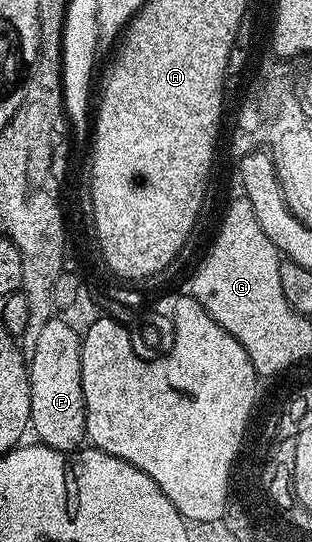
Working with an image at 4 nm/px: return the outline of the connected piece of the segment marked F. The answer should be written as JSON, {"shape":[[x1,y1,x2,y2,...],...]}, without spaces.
{"shape":[[53,317,41,330,36,353,28,361,30,373,30,427,35,431,37,442,57,451,73,453,83,446,86,439,86,406,82,384,82,335,70,323]]}

